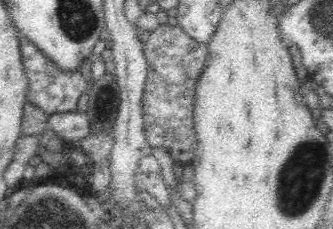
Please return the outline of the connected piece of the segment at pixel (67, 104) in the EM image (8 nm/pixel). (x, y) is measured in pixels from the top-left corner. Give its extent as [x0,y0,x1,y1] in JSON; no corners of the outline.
[19,35,89,113]

